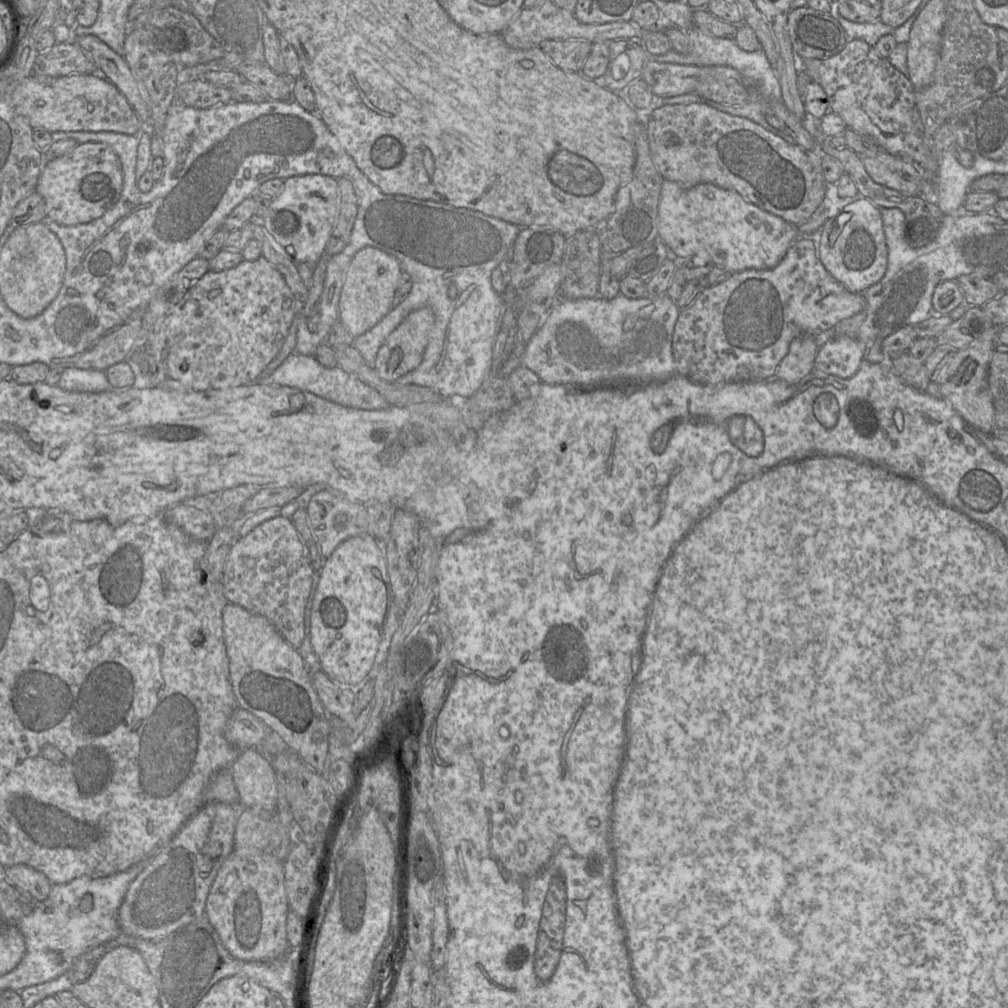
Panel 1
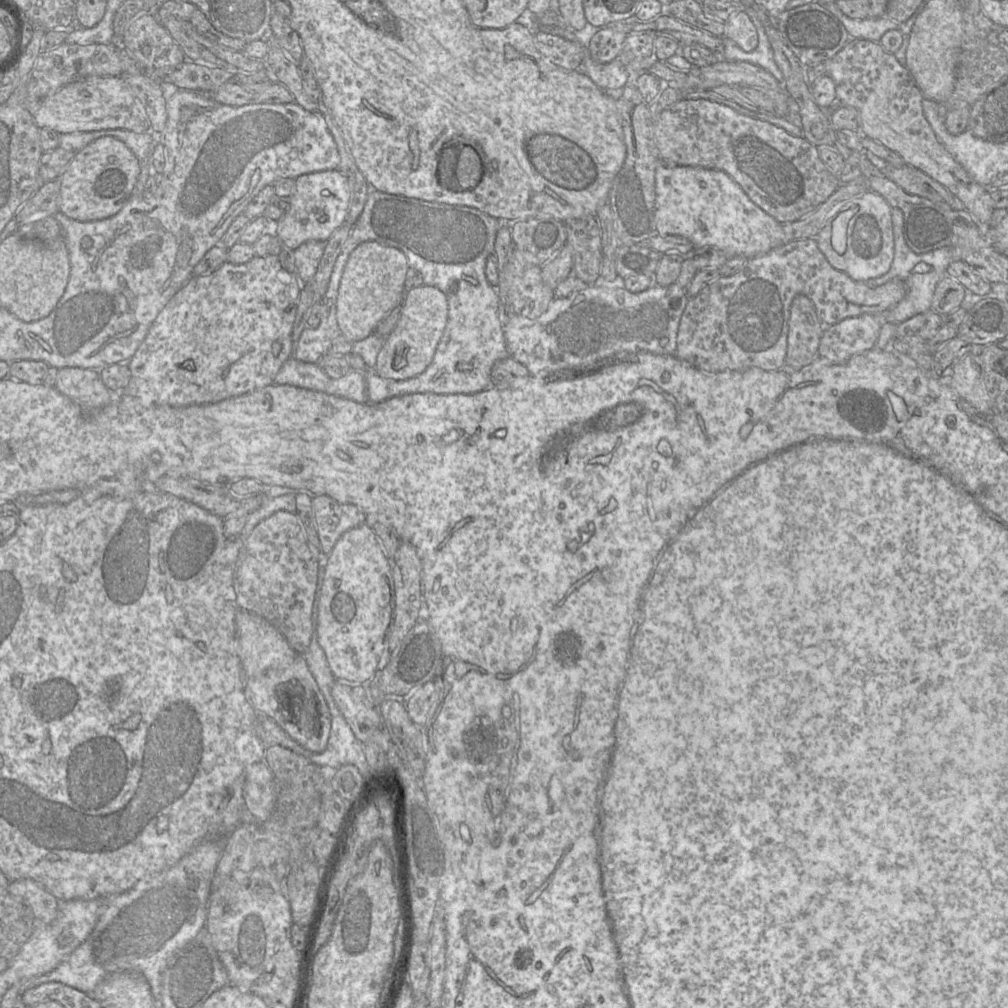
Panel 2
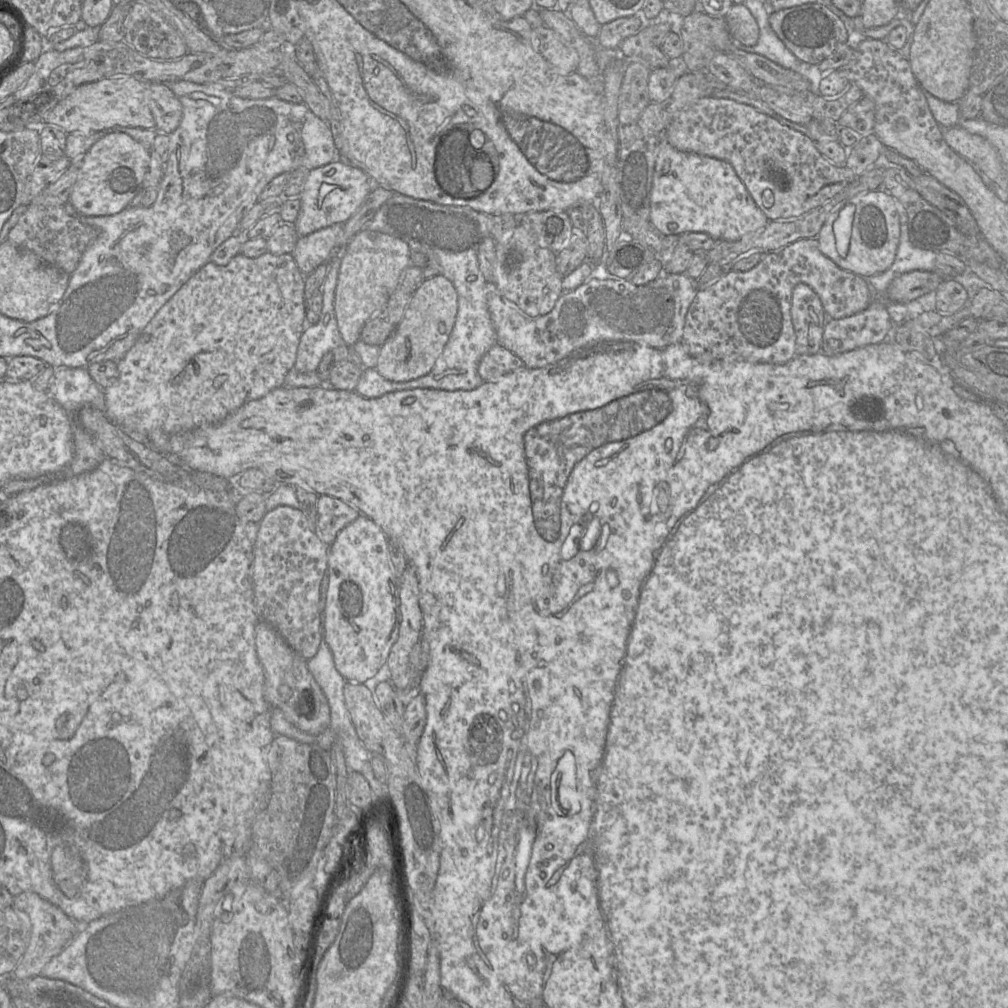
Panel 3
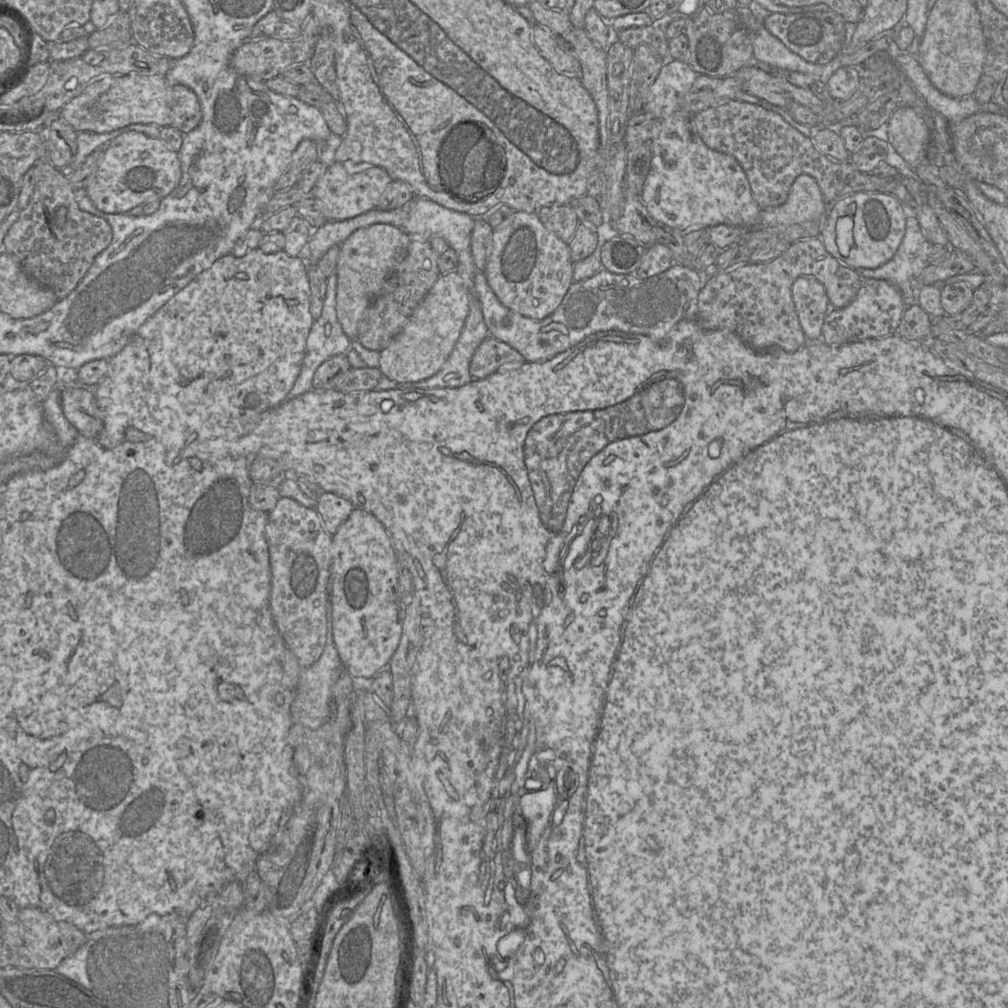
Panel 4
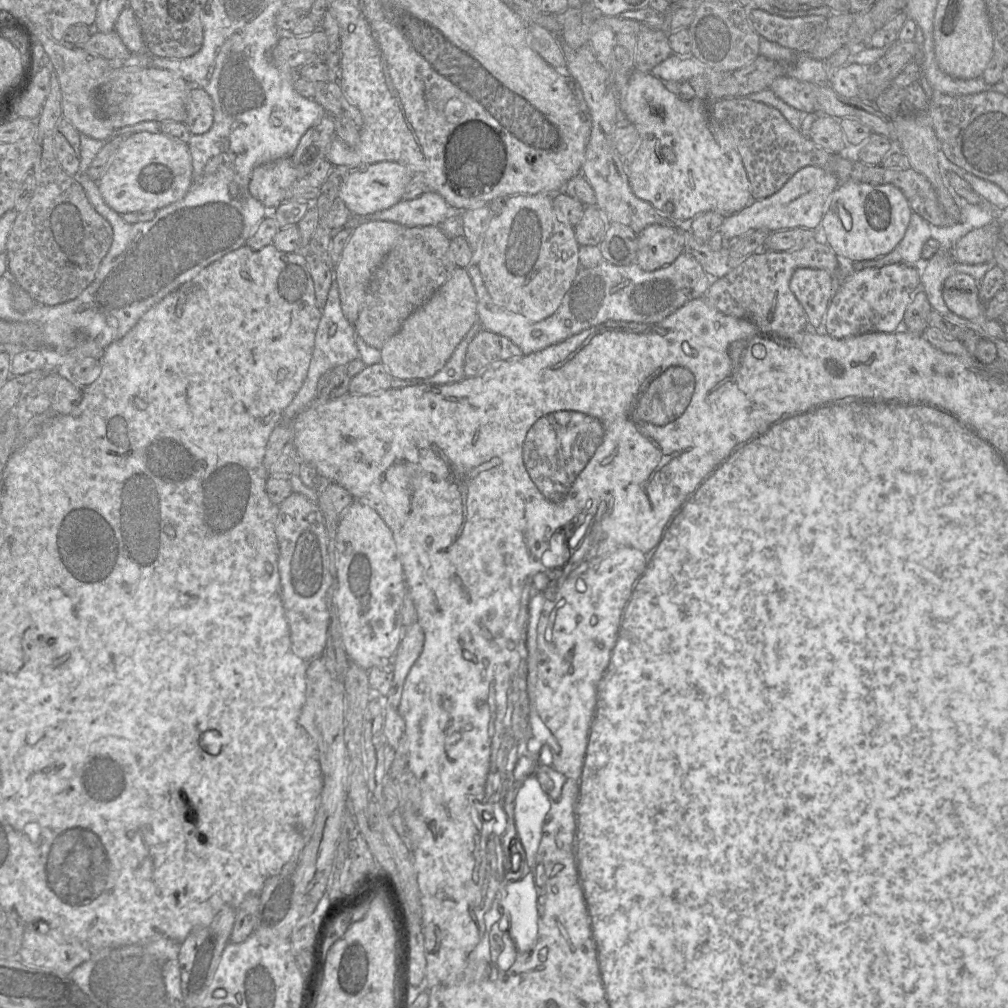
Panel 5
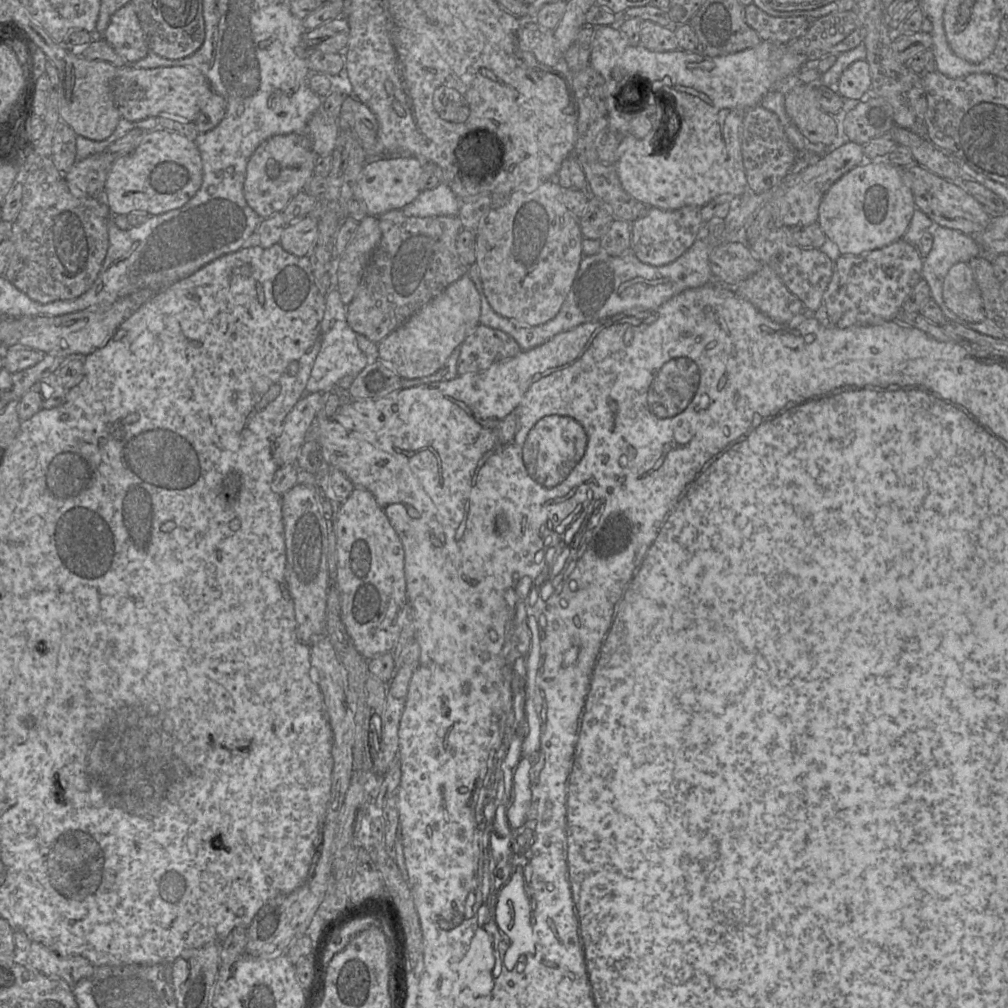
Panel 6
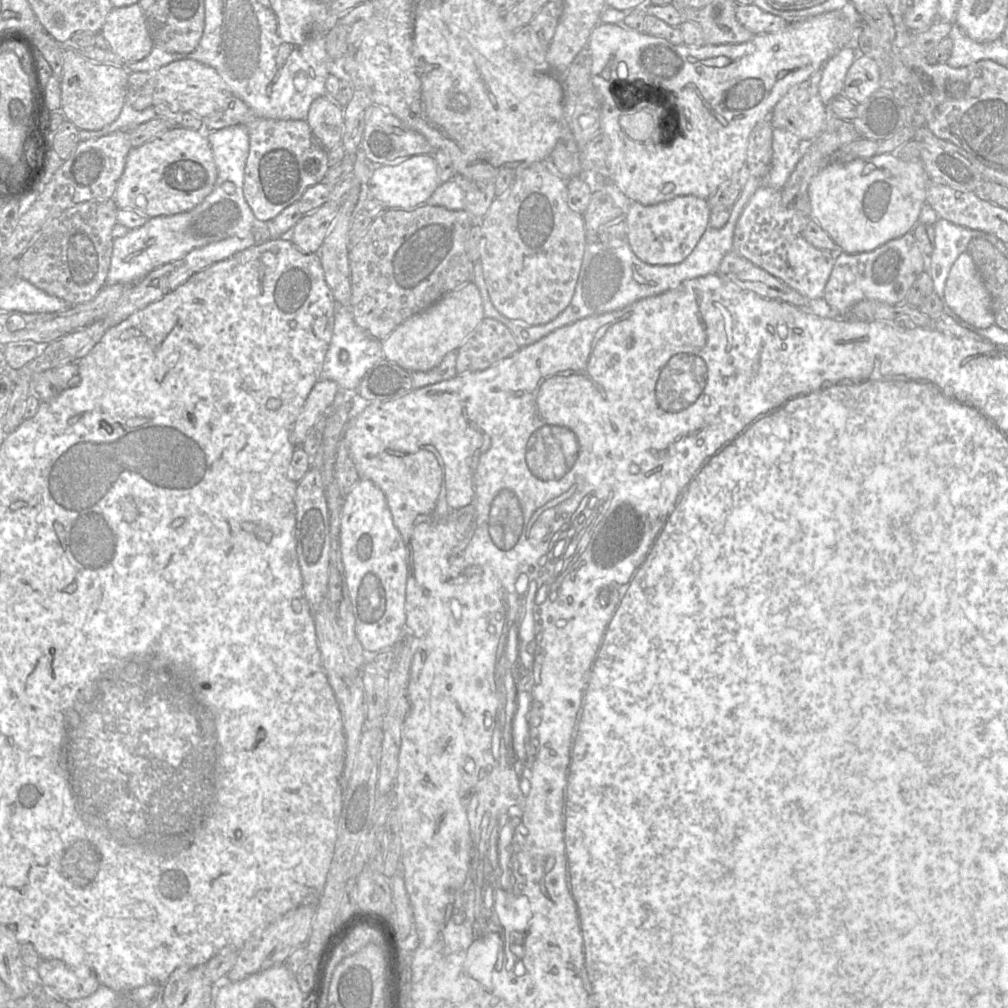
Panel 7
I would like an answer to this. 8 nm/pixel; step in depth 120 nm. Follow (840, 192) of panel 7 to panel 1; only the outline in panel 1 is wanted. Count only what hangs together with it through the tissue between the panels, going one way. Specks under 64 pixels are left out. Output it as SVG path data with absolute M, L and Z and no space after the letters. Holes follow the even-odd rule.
M857 198L836 217L827 219L821 228L818 257L825 269L849 291L863 293L879 282L887 270L888 249L881 210L866 198Z

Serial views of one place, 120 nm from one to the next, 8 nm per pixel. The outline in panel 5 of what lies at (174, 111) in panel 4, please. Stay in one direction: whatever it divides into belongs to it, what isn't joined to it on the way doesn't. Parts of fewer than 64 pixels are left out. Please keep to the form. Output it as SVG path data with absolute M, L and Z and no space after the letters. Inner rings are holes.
M191 87L186 98L185 124L192 135L206 133L213 125L213 103L208 93L200 87Z

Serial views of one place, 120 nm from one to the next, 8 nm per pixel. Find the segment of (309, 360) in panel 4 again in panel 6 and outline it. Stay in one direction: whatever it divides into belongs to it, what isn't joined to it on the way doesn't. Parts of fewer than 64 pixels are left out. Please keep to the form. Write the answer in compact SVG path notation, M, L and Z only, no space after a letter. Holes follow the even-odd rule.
M334 285L328 291L325 300L325 312L321 322L321 348L305 388L307 394L329 391L336 387L336 383L342 377L357 376L371 360L379 359L378 344L363 335L356 334L347 324L346 306Z

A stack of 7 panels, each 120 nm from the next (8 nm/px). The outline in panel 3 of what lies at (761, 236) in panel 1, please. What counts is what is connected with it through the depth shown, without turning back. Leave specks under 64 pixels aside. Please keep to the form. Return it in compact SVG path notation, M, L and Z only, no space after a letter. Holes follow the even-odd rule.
M663 137L658 146L653 177L650 222L665 235L704 232L716 240L737 241L762 229L769 220L731 164L677 150Z

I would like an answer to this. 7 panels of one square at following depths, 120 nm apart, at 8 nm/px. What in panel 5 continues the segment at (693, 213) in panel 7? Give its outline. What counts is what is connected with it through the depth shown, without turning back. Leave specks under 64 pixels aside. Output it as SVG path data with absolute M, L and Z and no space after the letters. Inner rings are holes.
M652 224L638 234L636 263L645 271L672 264L684 252L685 231L672 225Z

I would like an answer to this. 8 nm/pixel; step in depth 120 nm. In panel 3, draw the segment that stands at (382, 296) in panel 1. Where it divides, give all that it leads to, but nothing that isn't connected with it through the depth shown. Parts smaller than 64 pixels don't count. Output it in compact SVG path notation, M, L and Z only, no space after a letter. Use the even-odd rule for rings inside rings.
M362 229L343 248L335 292L335 314L339 332L348 346L360 340L366 322L383 309L411 265L411 249L389 234Z

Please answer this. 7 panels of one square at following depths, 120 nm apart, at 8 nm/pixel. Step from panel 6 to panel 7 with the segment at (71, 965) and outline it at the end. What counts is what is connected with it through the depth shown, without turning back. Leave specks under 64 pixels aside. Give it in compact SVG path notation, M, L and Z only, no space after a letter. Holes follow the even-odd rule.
M58 959L42 960L36 971L46 992L50 990L63 1001L88 997L101 985L87 966L72 967Z

